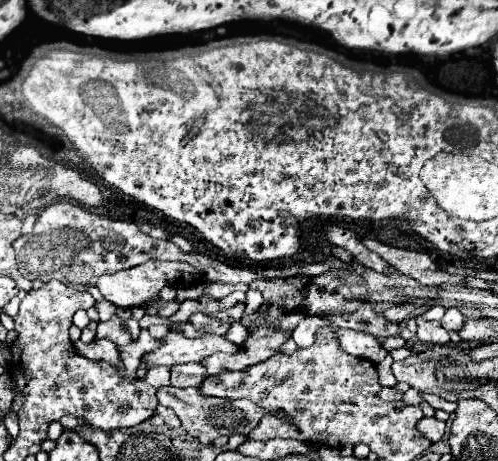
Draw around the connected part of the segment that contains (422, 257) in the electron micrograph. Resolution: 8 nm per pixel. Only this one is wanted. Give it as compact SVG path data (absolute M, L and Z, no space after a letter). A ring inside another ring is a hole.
M361 238L361 242L369 250L377 252L383 260L387 260L387 264L391 264L395 270L417 280L419 284L437 286L437 284L445 284L445 282L447 284L461 284L463 282L461 276L453 276L453 274L439 270L439 266L425 252L393 248L393 246L381 244L379 240L371 240L371 238Z

